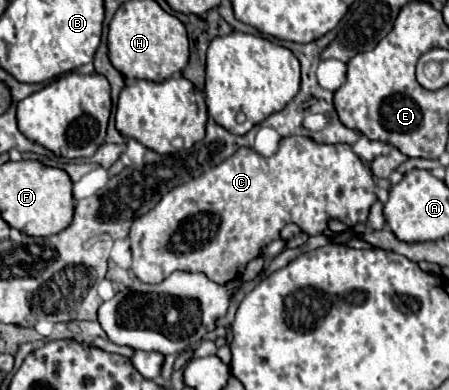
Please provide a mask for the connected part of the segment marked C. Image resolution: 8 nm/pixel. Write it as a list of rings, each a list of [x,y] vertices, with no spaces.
[[[288,136],[288,138],[282,138],[280,142],[280,148],[274,156],[266,158],[266,156],[260,156],[258,152],[254,152],[252,148],[238,148],[236,154],[232,154],[228,160],[224,160],[222,164],[218,164],[216,168],[204,172],[202,176],[198,178],[192,178],[190,182],[182,184],[182,186],[176,186],[172,188],[148,214],[144,214],[142,218],[134,220],[132,228],[130,228],[130,248],[132,248],[132,272],[136,274],[138,280],[146,282],[146,284],[158,284],[162,282],[166,276],[170,276],[174,270],[188,270],[188,272],[204,272],[210,280],[218,282],[218,284],[224,284],[228,280],[234,280],[238,278],[244,270],[246,270],[246,264],[250,260],[254,260],[256,256],[260,256],[262,248],[268,246],[270,242],[278,240],[280,238],[280,230],[294,222],[300,226],[302,232],[306,232],[308,236],[316,236],[316,234],[322,234],[328,226],[328,220],[334,218],[334,220],[340,220],[344,222],[346,226],[356,226],[356,224],[364,224],[366,218],[368,218],[368,210],[370,206],[376,202],[376,194],[374,194],[374,178],[370,174],[370,170],[366,170],[366,166],[362,164],[362,160],[352,152],[352,146],[350,144],[318,144],[314,142],[312,138],[306,138],[306,136]]]

